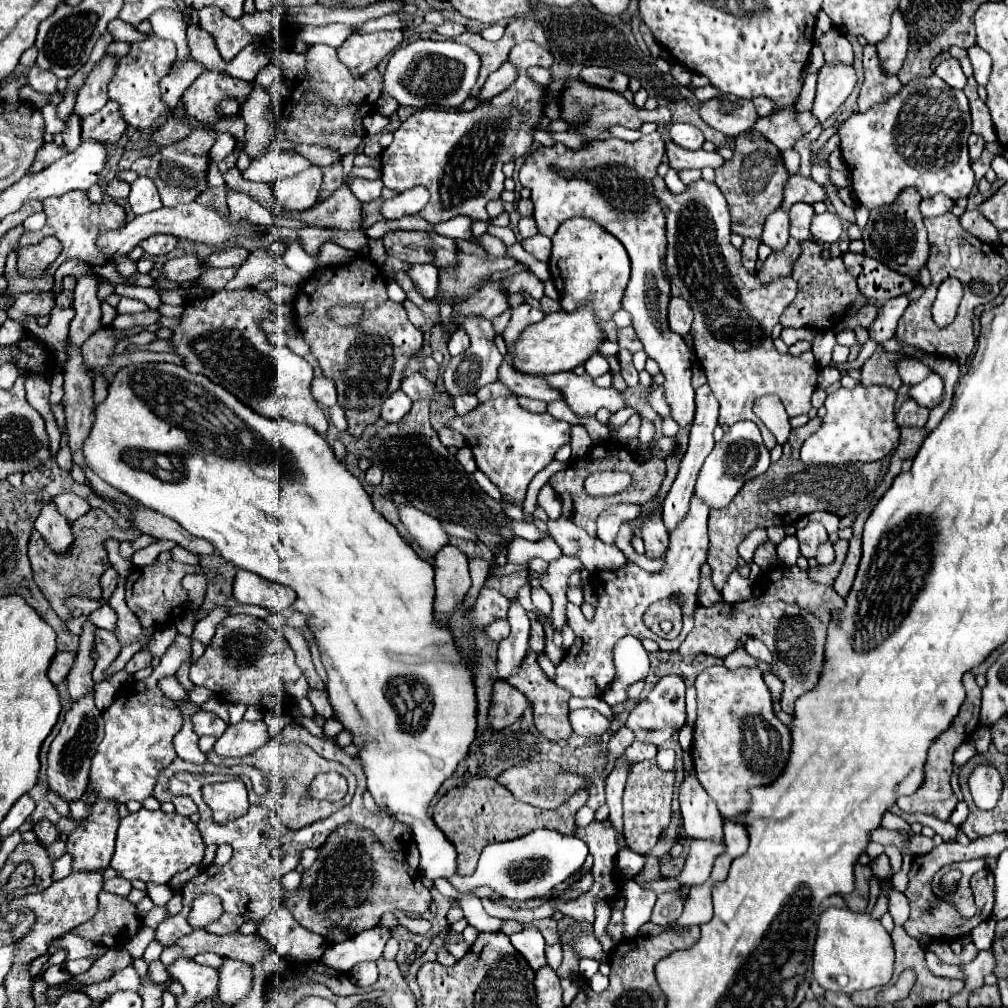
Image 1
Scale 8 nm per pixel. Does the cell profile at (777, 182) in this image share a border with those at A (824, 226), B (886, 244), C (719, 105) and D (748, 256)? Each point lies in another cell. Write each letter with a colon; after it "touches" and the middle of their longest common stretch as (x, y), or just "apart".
A: apart
B: apart
C: touches (743, 132)
D: touches (752, 237)

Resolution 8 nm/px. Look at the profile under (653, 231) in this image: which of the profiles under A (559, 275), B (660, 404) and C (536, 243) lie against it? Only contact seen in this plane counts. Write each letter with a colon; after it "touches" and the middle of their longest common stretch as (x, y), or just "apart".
A: touches (599, 226)
B: touches (666, 400)
C: touches (544, 235)

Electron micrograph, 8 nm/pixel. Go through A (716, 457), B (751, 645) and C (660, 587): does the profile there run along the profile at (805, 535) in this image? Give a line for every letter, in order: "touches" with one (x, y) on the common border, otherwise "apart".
A: apart
B: apart
C: apart

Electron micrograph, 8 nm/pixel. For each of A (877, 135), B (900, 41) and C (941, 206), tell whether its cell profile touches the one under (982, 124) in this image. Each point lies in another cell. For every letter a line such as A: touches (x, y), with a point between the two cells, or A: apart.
A: touches (969, 110)
B: apart
C: apart

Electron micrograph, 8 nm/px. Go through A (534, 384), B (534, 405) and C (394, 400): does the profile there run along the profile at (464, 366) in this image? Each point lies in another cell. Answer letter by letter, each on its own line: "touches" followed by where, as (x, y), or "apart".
A: touches (499, 367)
B: apart
C: apart

